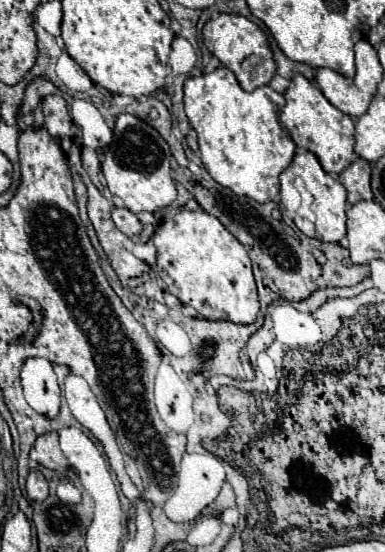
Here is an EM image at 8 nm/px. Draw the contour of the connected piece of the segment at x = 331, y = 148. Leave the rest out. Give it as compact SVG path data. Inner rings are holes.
M296 75L284 93L286 105L279 110L282 127L290 133L300 151L310 151L318 157L326 173L342 173L354 159L354 121L346 113L338 111L318 87L314 87L304 75Z

